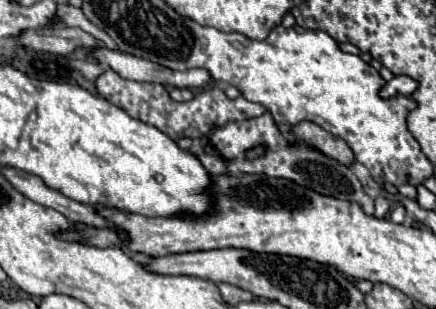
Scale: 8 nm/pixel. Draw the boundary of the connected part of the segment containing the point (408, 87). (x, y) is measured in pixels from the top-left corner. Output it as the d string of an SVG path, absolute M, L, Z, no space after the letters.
M393 76L393 80L385 82L385 86L379 90L381 98L395 98L395 96L409 96L417 88L417 82L409 76Z

